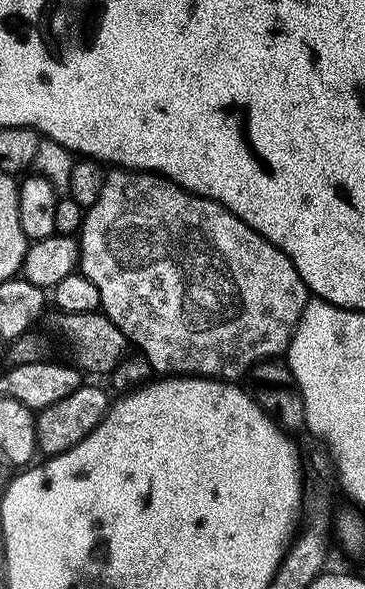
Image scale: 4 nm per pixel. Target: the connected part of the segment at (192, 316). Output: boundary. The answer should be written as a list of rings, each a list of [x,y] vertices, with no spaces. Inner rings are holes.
[[[112,168],[105,173],[98,200],[94,200],[94,204],[84,211],[84,222],[78,231],[78,241],[80,244],[78,270],[97,286],[100,310],[127,336],[129,343],[144,356],[153,371],[160,376],[243,379],[256,363],[279,359],[287,351],[288,342],[298,328],[298,320],[310,301],[308,286],[302,280],[302,276],[298,276],[298,268],[286,256],[286,252],[282,252],[273,242],[254,232],[250,224],[234,216],[234,212],[230,212],[222,204],[191,194],[169,178],[164,178],[161,174],[152,174],[148,170]]]

